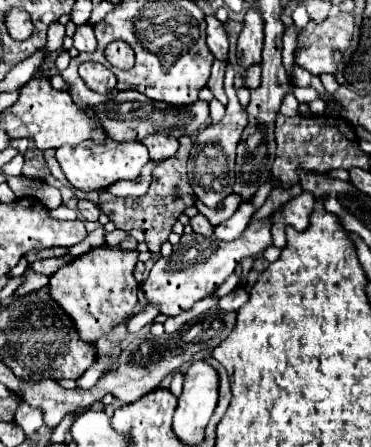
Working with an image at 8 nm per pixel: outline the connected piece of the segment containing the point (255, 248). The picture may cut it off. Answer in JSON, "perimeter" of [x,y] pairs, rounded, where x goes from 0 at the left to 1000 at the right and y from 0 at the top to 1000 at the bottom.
{"perimeter":[[[728,492],[674,497],[658,523],[642,537],[598,541],[577,528],[539,528],[539,523],[496,523],[485,541],[469,550],[464,573],[431,577],[410,595],[394,631],[383,635],[383,653],[399,680],[420,680],[437,702],[480,707],[496,694],[512,694],[534,671],[571,662],[582,644],[631,609],[636,591],[663,573],[701,568],[717,550],[733,546],[728,528]]]}

